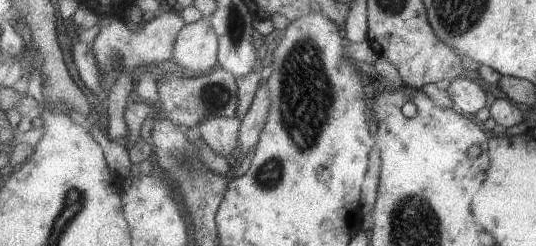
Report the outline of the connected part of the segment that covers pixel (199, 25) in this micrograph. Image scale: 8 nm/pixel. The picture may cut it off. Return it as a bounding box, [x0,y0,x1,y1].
[172,16,220,71]

